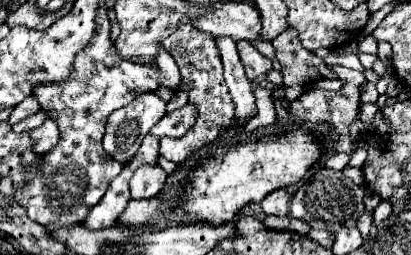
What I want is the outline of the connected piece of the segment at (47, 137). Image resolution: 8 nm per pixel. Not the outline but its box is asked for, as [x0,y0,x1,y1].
[31,119,59,155]

